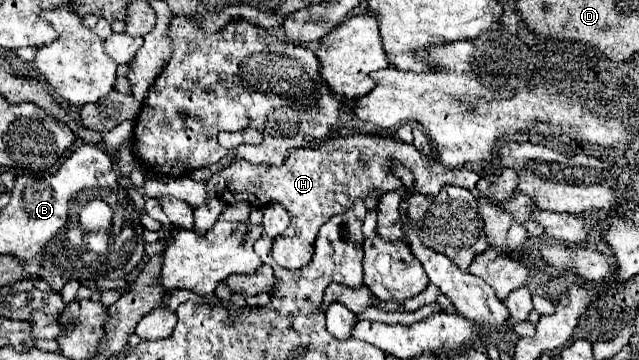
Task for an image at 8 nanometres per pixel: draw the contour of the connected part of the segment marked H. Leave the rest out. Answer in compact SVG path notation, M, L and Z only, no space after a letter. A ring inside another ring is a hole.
M348 134L334 136L318 146L296 148L280 166L250 164L236 158L230 166L222 168L206 180L210 198L220 198L226 204L246 202L254 208L264 204L280 204L290 214L288 228L272 242L274 260L286 270L300 270L312 262L314 242L322 224L334 214L342 214L354 206L354 200L366 198L372 190L392 192L402 190L402 180L390 172L390 164L398 162L414 174L414 192L438 194L444 186L460 186L472 190L480 176L468 168L446 168L434 158L426 158L412 144L398 142L374 134ZM240 196L240 198L238 198ZM262 204L262 206L260 206Z

